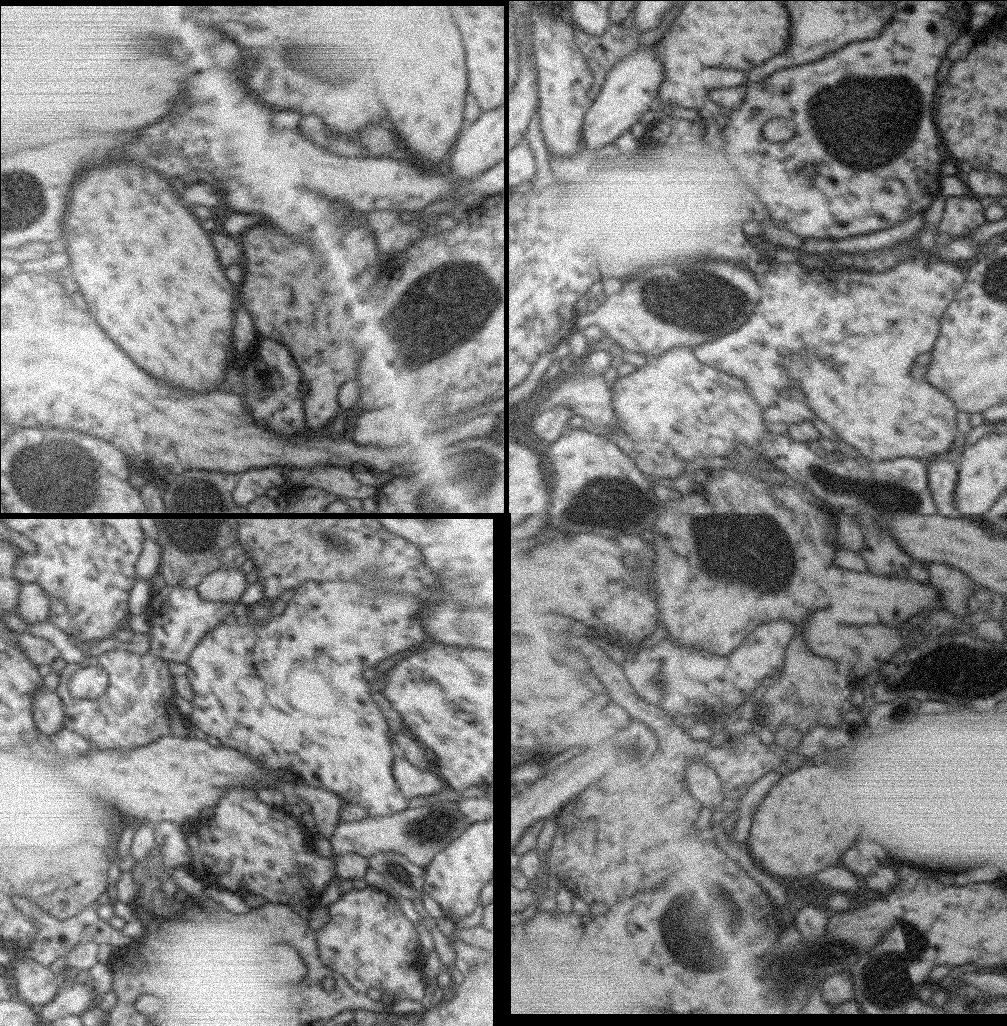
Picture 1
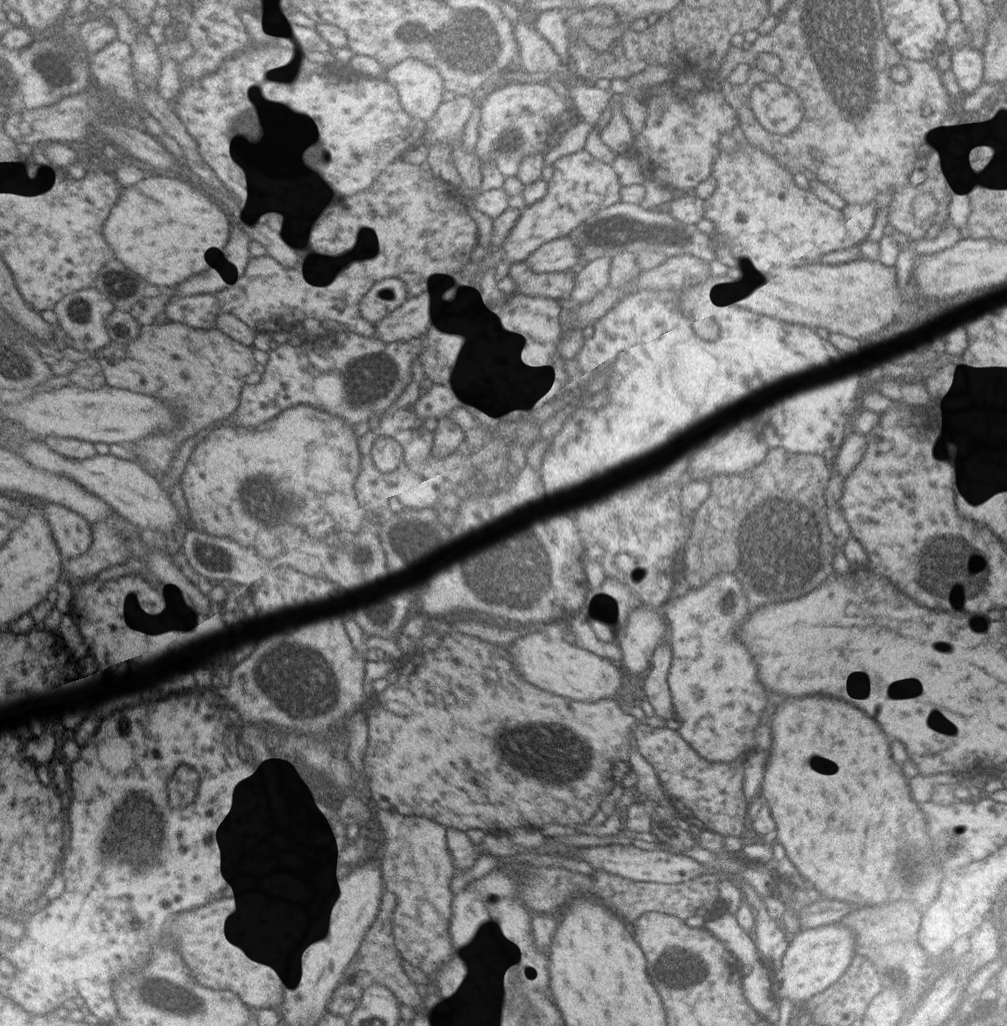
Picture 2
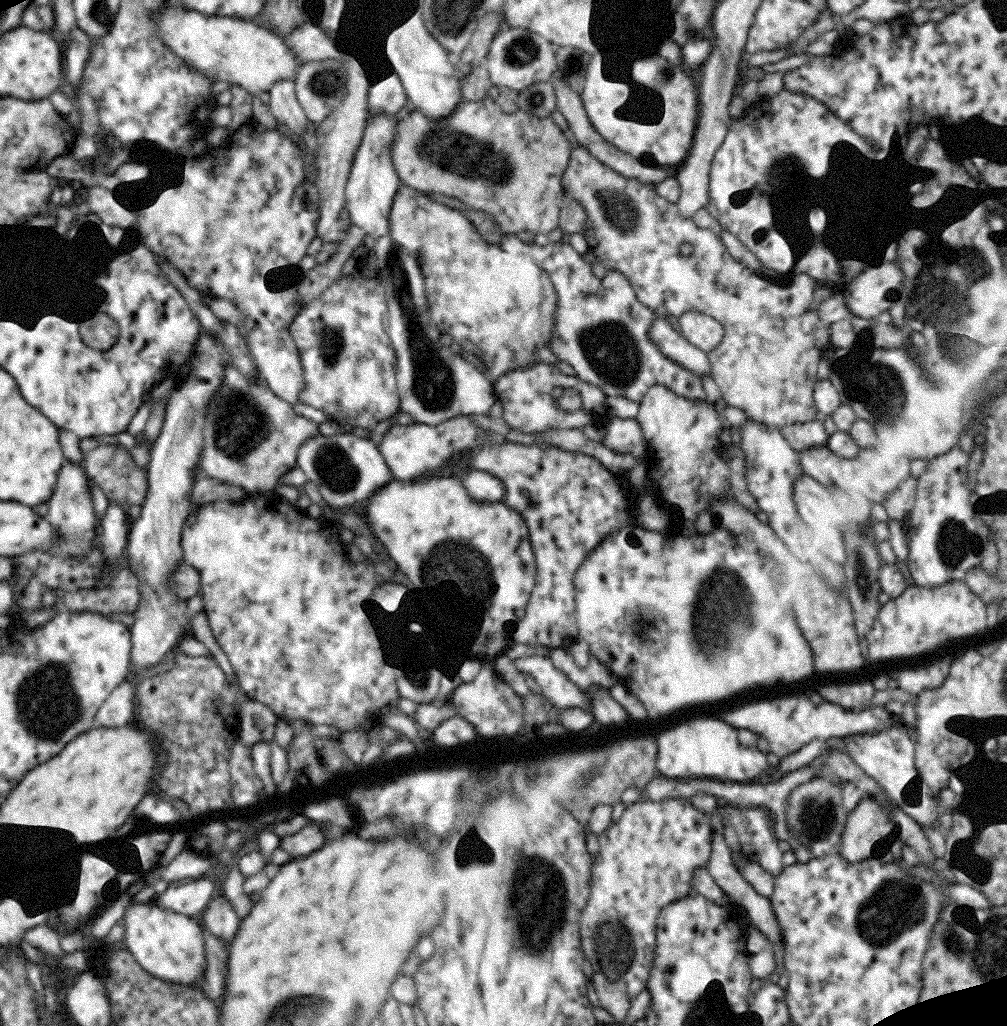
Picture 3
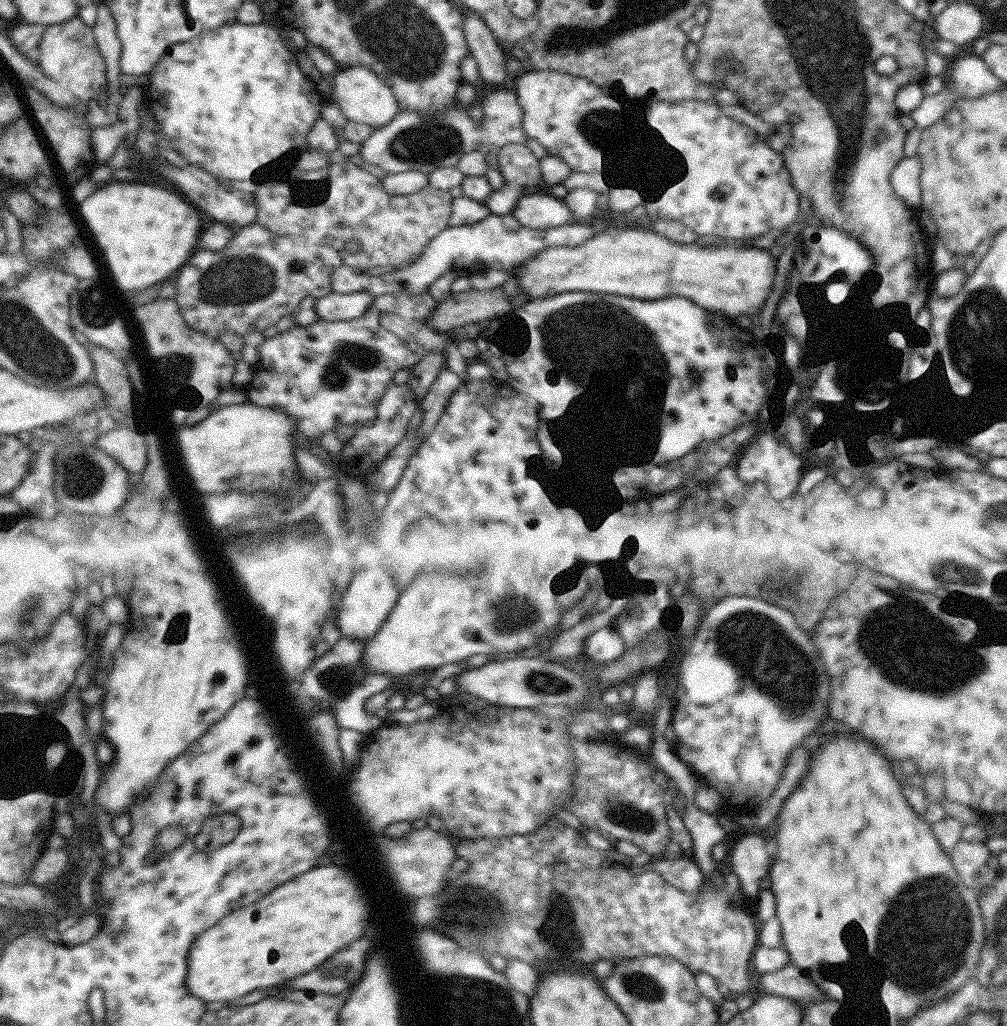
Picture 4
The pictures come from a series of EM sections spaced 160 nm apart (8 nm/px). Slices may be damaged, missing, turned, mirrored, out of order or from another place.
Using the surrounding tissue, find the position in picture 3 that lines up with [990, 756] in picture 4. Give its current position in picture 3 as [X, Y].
[466, 1025]

